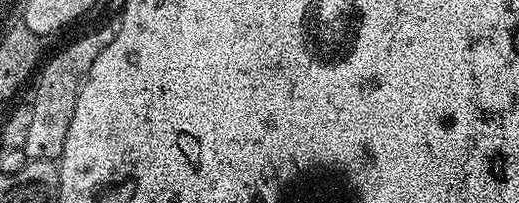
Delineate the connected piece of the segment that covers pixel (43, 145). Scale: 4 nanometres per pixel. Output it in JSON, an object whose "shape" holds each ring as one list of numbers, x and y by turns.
{"shape":[[103,25,76,41,71,41,63,50,52,52,51,65,47,65,47,73,43,73,43,81,39,84,39,105,35,105,33,123,29,127,22,149,32,161,58,162,63,155,65,135,69,135,69,123,73,123,73,111,77,107,77,95,83,86,83,80,89,75,89,67,93,67,93,59,105,51,105,47,115,38,115,29]]}

